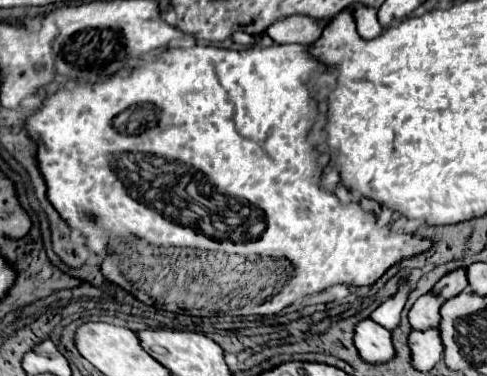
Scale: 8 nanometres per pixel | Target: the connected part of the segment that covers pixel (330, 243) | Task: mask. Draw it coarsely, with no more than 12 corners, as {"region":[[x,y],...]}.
{"region":[[311,45],[27,119],[145,305],[275,315],[435,241],[321,189]]}

